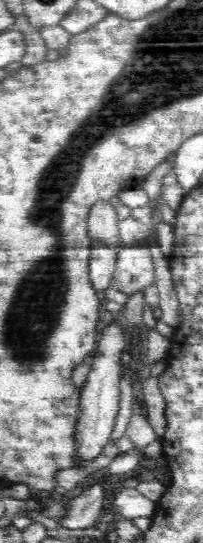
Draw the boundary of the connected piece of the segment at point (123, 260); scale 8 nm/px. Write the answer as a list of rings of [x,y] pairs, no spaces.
[[[147,243],[136,247],[119,246],[110,287],[118,293],[140,293],[155,283],[155,267]]]

